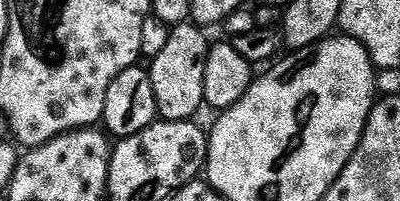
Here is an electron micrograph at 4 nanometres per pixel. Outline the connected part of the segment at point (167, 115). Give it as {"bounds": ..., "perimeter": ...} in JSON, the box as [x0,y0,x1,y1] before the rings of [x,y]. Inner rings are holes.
{"bounds":[148,21,212,122],"perimeter":[[[193,21],[184,22],[169,31],[162,51],[154,58],[154,63],[148,66],[152,80],[152,92],[156,96],[158,118],[167,122],[185,122],[195,117],[198,109],[203,109],[204,68],[208,64],[208,52],[212,45],[211,39],[206,39],[207,31]]]}

